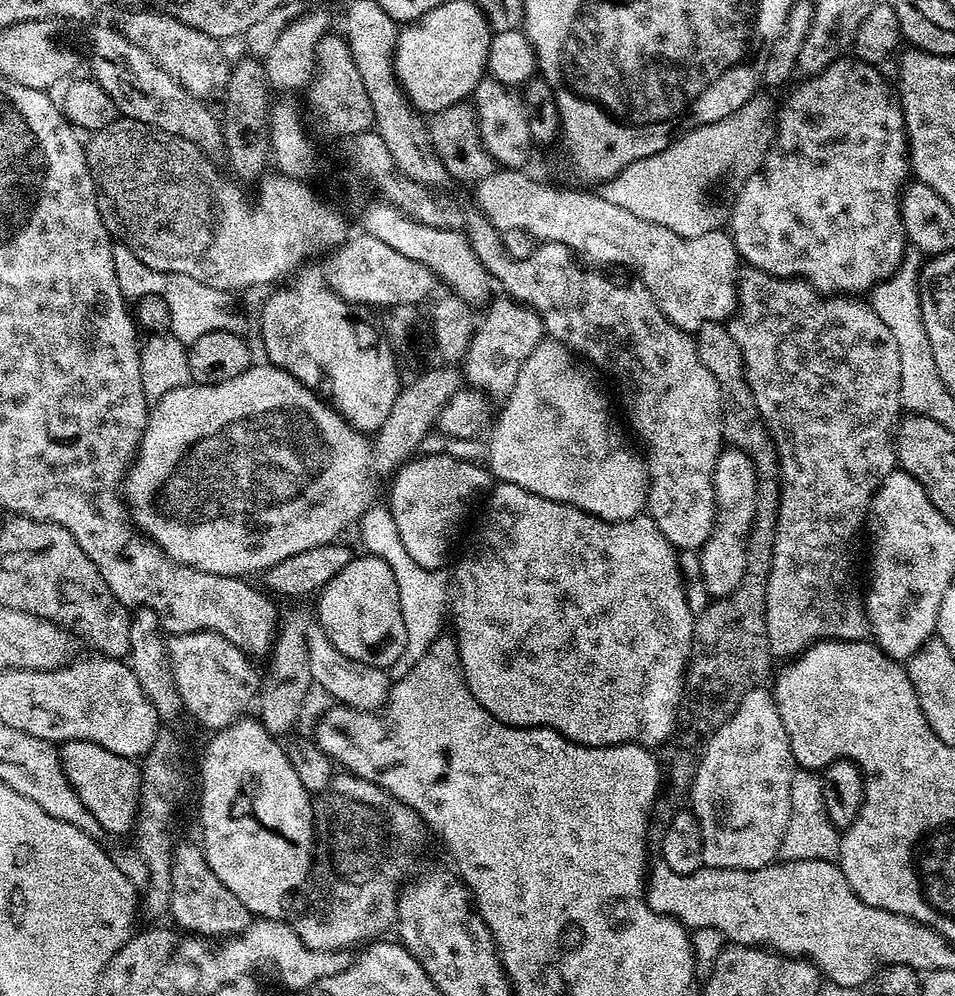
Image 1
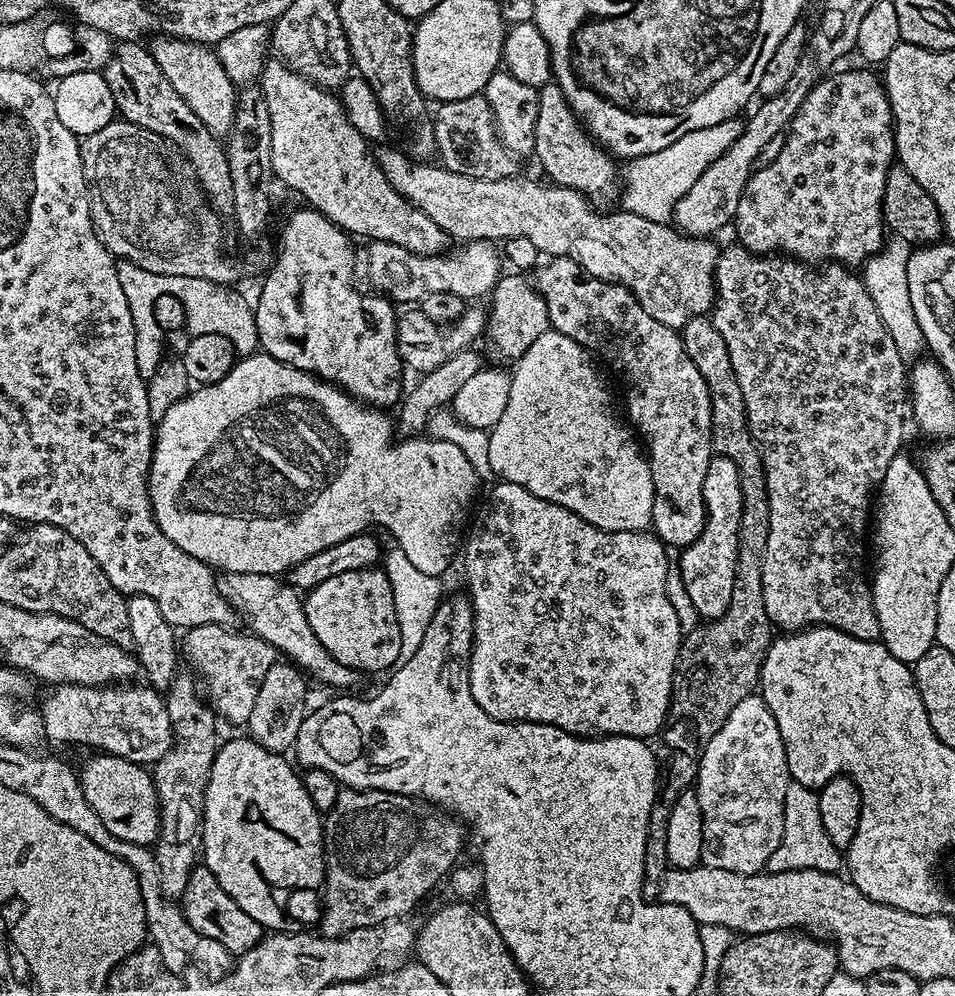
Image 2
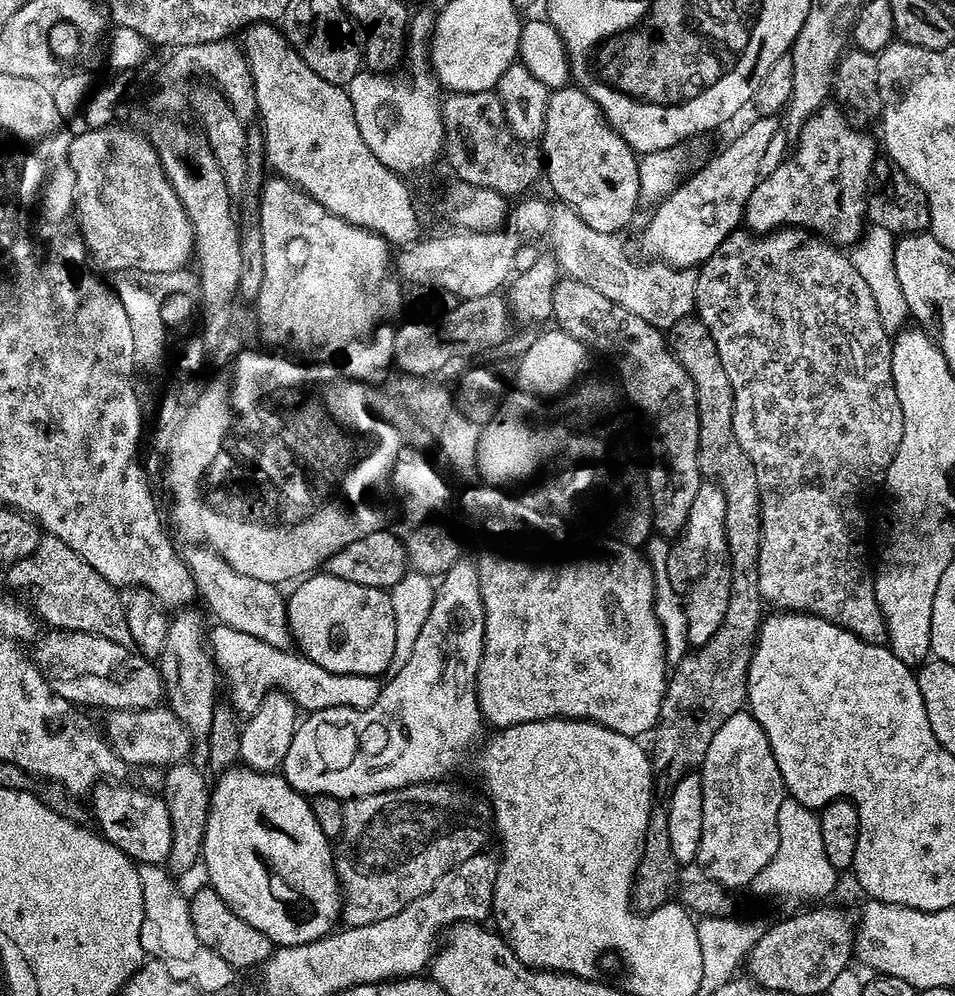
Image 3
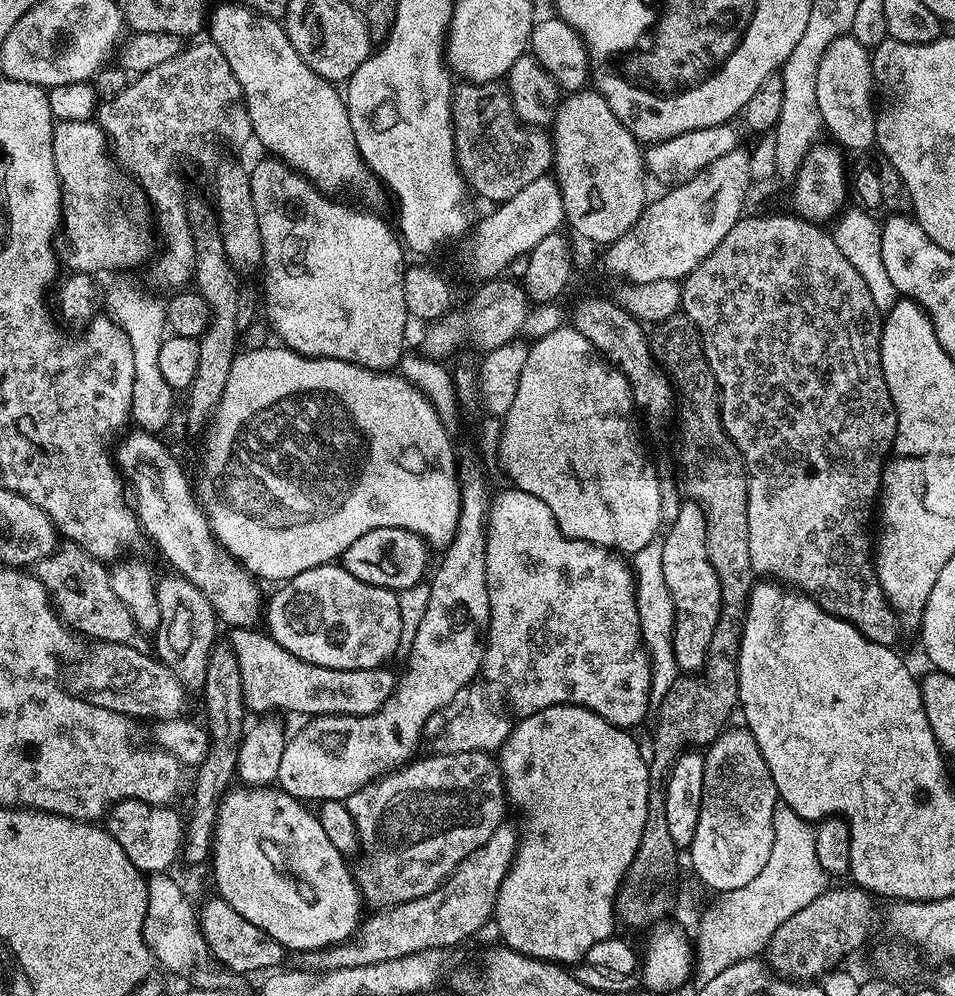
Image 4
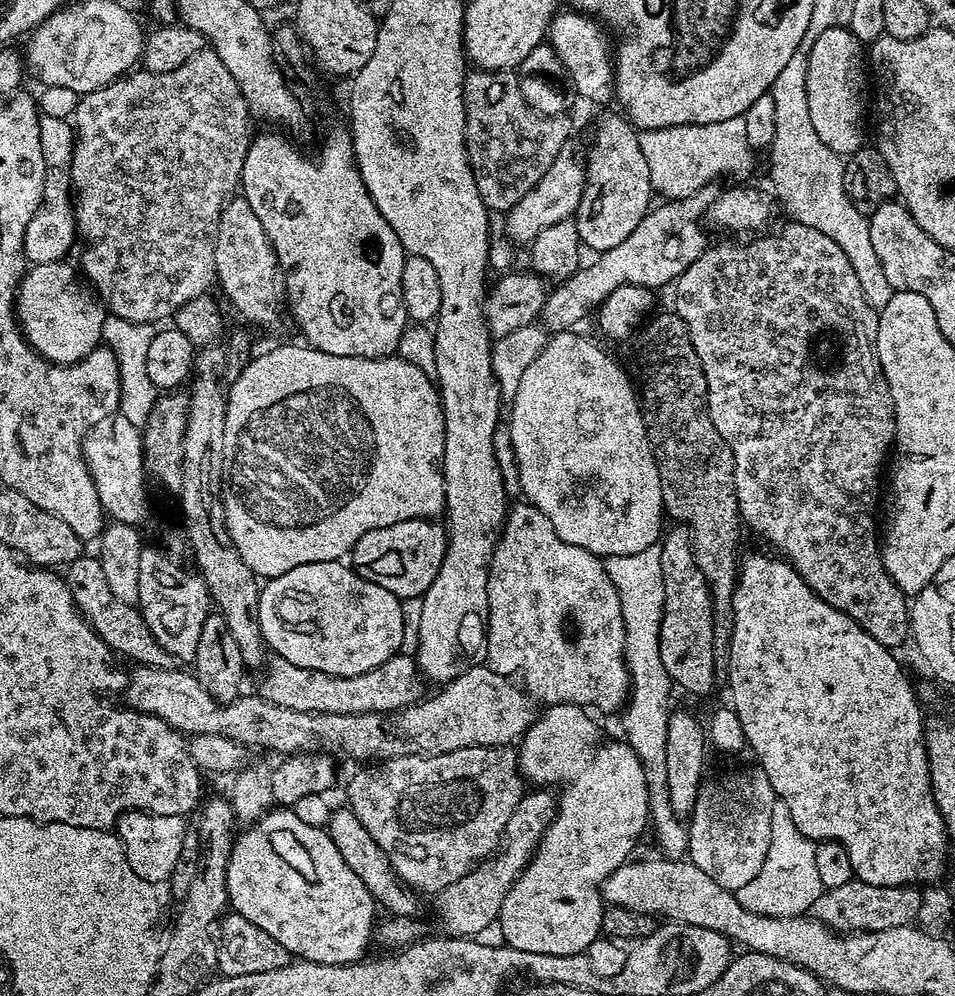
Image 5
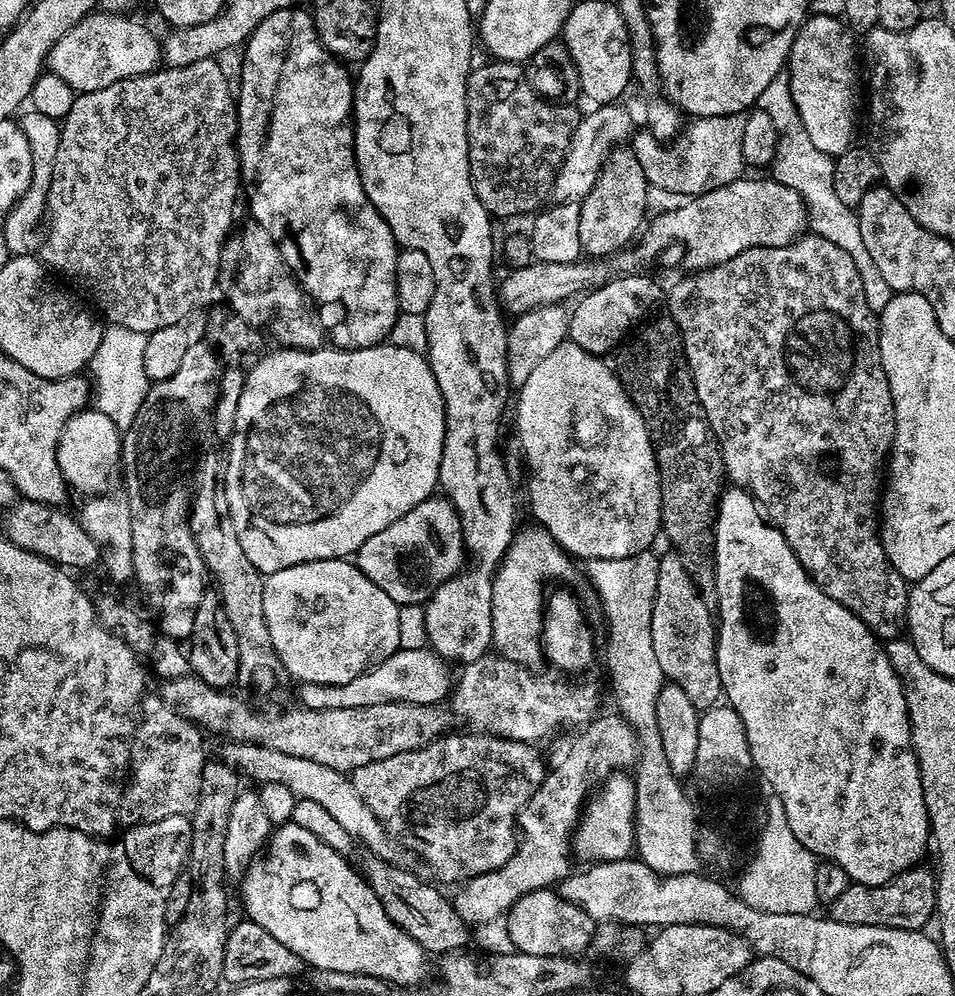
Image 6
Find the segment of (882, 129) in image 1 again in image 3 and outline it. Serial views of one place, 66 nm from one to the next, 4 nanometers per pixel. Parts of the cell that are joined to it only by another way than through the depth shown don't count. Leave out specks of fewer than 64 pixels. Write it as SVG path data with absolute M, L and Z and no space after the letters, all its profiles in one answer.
M828 102L799 126L800 137L792 156L769 176L760 176L745 204L743 223L747 231L763 234L787 226L802 228L837 246L852 246L860 240L866 231L868 179L878 144L859 132L844 115L843 107Z

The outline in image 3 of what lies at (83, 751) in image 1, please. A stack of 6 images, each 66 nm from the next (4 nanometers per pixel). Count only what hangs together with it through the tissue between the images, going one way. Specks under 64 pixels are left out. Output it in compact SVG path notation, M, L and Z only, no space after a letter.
M100 782L91 789L90 799L100 823L99 835L137 863L163 865L171 852L172 823L168 801L144 786L131 788L126 783Z

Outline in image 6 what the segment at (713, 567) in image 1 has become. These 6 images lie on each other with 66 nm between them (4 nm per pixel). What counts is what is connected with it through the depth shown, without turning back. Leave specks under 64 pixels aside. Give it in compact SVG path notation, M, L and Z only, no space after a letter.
M675 554L658 559L658 590L654 594L654 610L650 614L650 643L654 646L658 666L662 666L665 681L682 686L682 690L689 696L690 702L694 702L696 709L705 710L721 703L724 687L716 661L714 612L706 606L696 583L692 581L690 574L686 574L686 566L682 566L680 557Z

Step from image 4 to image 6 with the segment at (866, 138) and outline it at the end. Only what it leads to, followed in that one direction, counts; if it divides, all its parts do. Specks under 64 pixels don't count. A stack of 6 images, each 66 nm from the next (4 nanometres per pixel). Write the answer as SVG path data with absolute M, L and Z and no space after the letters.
M809 15L800 25L792 43L792 53L788 55L786 71L789 76L790 94L794 106L806 126L808 137L818 149L833 158L842 155L847 148L853 147L852 135L856 132L856 99L860 96L862 76L856 73L858 60L858 40L851 28L840 16Z

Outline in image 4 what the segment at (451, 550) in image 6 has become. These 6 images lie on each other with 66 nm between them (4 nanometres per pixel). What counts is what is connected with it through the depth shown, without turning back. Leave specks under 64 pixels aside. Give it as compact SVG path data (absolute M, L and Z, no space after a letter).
M379 528L370 530L370 534L362 534L354 546L347 548L342 557L342 567L362 582L399 590L419 584L425 579L429 571L428 555L428 543L418 534L401 528Z

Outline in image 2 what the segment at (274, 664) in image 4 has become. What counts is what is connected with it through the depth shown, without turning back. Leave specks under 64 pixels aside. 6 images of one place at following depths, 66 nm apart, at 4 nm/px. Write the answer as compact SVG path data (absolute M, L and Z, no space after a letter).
M222 624L187 629L182 636L182 656L188 659L187 667L202 681L203 695L217 717L244 726L253 713L262 680L277 662L278 653L274 645L266 643L261 636L243 636L232 630Z

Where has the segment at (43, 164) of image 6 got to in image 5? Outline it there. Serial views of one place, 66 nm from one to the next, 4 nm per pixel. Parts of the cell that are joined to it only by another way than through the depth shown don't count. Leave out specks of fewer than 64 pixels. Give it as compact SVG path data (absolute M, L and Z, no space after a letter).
M63 115L40 118L40 137L42 138L42 158L44 159L44 197L36 213L30 218L24 235L24 259L29 265L49 264L67 257L68 247L74 240L74 208L70 203L69 161L56 160L56 140L71 141L74 128L64 121Z

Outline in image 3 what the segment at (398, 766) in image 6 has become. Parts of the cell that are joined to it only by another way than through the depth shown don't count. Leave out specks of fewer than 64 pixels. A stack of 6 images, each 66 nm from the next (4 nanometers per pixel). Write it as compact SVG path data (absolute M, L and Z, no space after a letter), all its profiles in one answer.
M448 782L391 788L389 792L347 801L344 809L348 812L348 844L352 844L352 852L360 852L360 868L348 868L348 872L352 872L352 880L348 880L348 884L340 883L342 920L350 928L382 922L382 918L398 914L398 910L414 902L414 898L426 894L426 890L430 890L430 886L434 886L446 870L481 851L494 828L492 806L487 799L483 795L463 792L460 788L452 789Z

